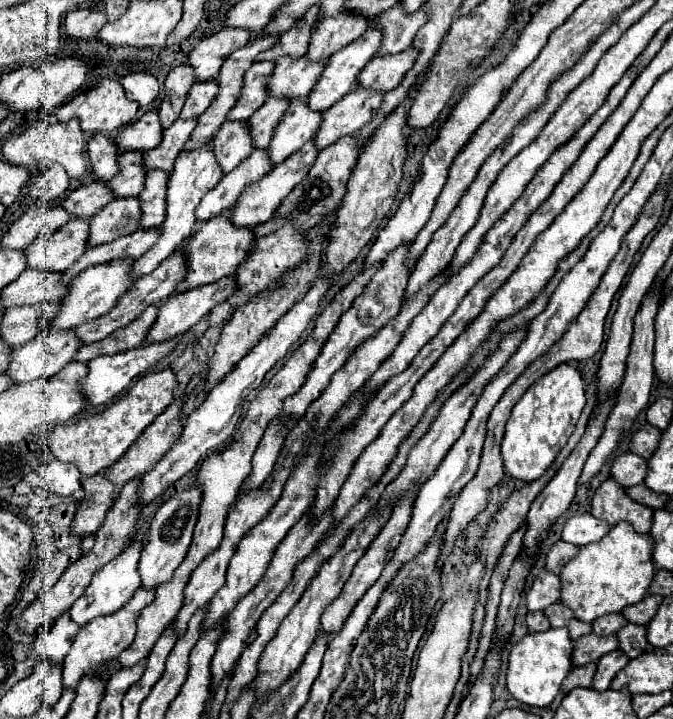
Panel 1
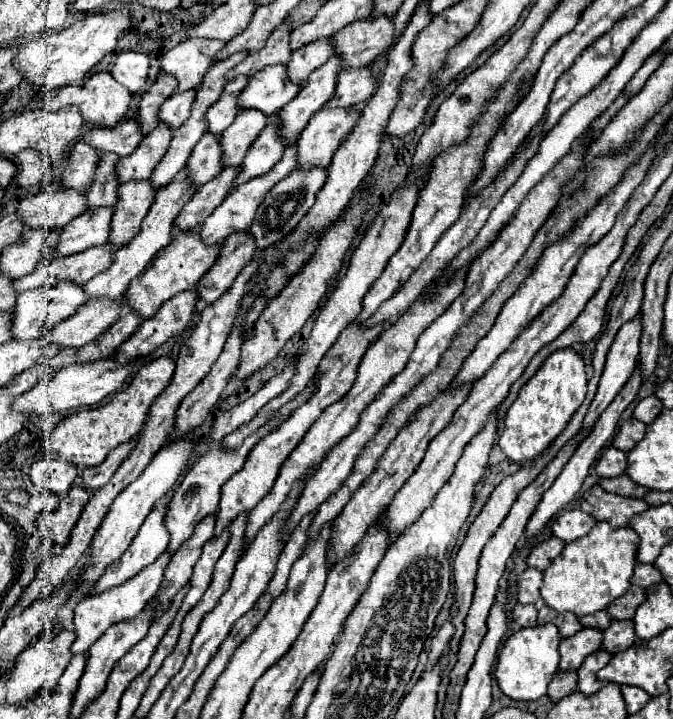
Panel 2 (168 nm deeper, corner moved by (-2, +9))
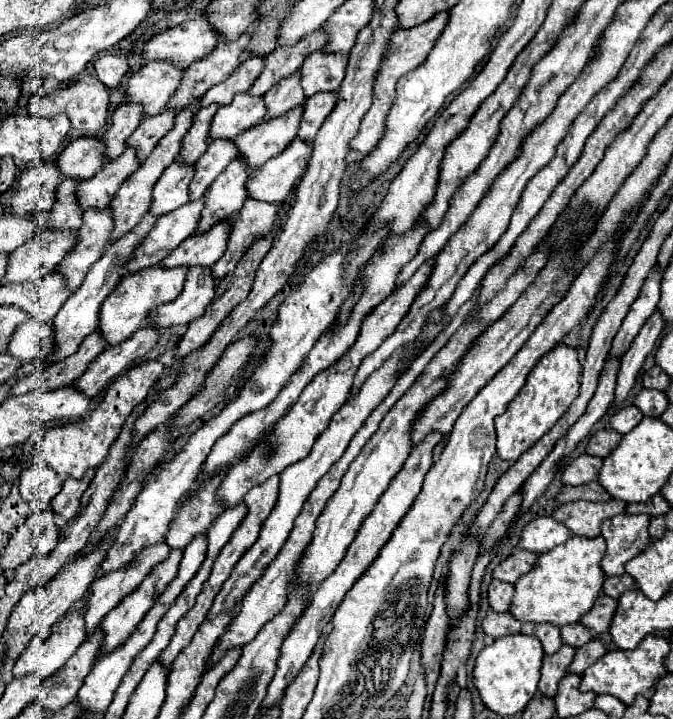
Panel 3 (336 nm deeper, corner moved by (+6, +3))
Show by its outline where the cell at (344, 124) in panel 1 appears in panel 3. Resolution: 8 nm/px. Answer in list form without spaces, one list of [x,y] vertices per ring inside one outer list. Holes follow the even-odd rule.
[[[293,140],[285,152],[267,160],[261,168],[257,168],[247,180],[247,196],[261,202],[281,204],[295,180],[299,180],[307,168],[313,148],[303,144],[303,140]]]

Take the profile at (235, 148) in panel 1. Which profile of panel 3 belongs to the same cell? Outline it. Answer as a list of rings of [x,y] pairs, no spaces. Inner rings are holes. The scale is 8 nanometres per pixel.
[[[173,162],[163,172],[163,176],[157,180],[153,188],[153,200],[151,200],[149,212],[153,216],[163,216],[187,204],[189,202],[189,196],[187,196],[189,182],[191,182],[191,168],[187,168],[185,164]]]

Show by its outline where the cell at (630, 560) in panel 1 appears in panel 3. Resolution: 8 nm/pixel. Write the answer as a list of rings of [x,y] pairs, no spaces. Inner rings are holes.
[[[571,536],[565,544],[555,546],[553,550],[541,554],[537,558],[537,562],[533,564],[533,568],[515,582],[515,594],[513,594],[513,600],[509,606],[509,614],[513,614],[513,618],[517,618],[519,622],[537,622],[537,624],[547,622],[557,628],[577,622],[583,616],[583,612],[589,612],[589,608],[593,606],[593,602],[597,600],[597,596],[603,588],[605,576],[603,576],[603,570],[599,568],[599,560],[605,550],[607,550],[607,546],[603,544],[601,536],[597,536],[597,538]]]

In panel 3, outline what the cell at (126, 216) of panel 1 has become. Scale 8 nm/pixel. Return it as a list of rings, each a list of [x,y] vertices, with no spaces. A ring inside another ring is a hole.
[[[39,230],[31,240],[11,252],[1,284],[39,280],[47,276],[73,246],[75,232],[69,234],[59,230]]]

